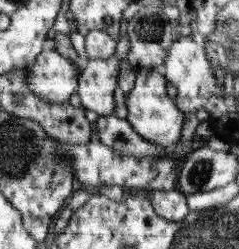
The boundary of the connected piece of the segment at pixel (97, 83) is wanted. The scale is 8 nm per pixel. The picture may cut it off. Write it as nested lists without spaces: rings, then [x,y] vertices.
[[[115,53],[108,60],[88,57],[77,90],[85,110],[93,111],[99,117],[114,114],[114,90],[118,87],[119,63],[122,60]]]

